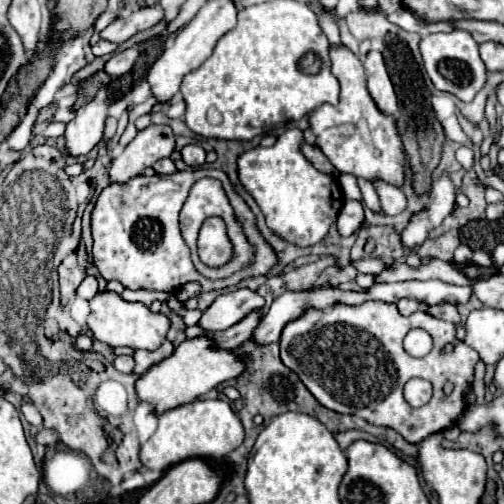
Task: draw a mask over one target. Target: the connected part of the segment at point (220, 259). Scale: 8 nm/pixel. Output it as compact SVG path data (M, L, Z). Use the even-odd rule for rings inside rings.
M225 224L203 226L199 232L199 258L209 266L221 266L231 256L231 244L225 236Z

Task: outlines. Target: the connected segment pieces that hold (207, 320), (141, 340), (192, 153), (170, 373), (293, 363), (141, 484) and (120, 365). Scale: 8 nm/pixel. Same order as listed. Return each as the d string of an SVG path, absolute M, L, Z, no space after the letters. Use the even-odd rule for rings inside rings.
M241 288L219 296L201 316L199 326L205 330L227 330L241 322L249 312L261 312L265 298L253 290Z
M99 292L91 302L91 314L87 318L87 326L91 328L93 336L107 346L129 346L133 350L157 350L171 328L171 318L165 314L151 312L145 304L139 302L125 302L115 292Z
M189 144L181 150L181 158L183 162L189 166L189 168L199 168L205 164L205 150L201 146L195 146L195 144Z
M205 336L185 340L173 352L173 356L169 356L161 364L153 366L147 374L143 374L137 380L135 388L137 388L139 400L153 404L155 410L159 414L163 414L169 408L175 408L175 406L181 406L185 402L191 402L191 400L199 398L201 394L209 392L211 388L215 388L217 384L221 384L225 380L237 378L241 374L241 368L245 368L245 362L235 352L213 350L211 344L213 342L209 338L205 338Z
M369 300L369 302L357 304L357 306L333 304L323 310L307 308L299 318L287 322L287 326L281 332L279 346L281 346L283 364L299 376L299 380L307 386L307 390L315 396L315 400L319 404L323 404L325 408L339 412L339 414L355 414L375 426L393 428L411 444L417 444L425 436L431 436L433 432L441 432L447 426L453 426L457 422L457 416L461 416L461 412L465 410L465 388L467 388L469 380L473 380L473 366L479 360L479 356L477 356L477 352L473 352L473 348L469 348L463 342L457 342L455 324L433 318L427 312L415 312L413 316L401 316L397 312L395 304L377 302L377 300ZM411 328L423 328L433 338L433 352L427 354L425 358L411 358L403 350L403 338ZM447 344L455 344L455 350L451 354L443 352L443 348ZM411 378L425 378L433 384L433 398L431 398L431 402L427 402L421 408L411 408L407 404L407 400L403 398L403 386ZM445 382L455 384L455 388L449 396L443 396Z
M136 472L133 474L133 476L129 476L129 478L125 478L121 486L125 488L125 491L131 491L131 490L141 489L146 487L146 483L142 473Z
M115 356L113 366L123 374L131 374L133 372L133 356Z

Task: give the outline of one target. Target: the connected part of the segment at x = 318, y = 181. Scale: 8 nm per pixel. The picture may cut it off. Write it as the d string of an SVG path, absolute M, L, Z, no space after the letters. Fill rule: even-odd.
M289 128L277 138L275 146L257 146L243 152L237 158L237 174L243 188L261 208L267 226L285 242L303 248L319 244L329 234L329 228L337 222L343 208L343 194L333 176L319 172L311 162L307 162L301 154L301 144L303 132L299 128Z

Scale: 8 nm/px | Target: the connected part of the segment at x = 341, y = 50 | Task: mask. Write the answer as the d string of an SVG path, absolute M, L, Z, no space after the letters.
M329 46L329 58L331 58L331 72L341 84L341 94L339 94L339 104L321 104L309 114L309 130L315 134L315 144L321 148L321 152L331 160L331 164L337 168L337 172L347 172L357 178L367 178L375 180L381 178L393 186L401 186L405 174L405 152L401 152L401 138L397 136L397 128L391 116L385 116L375 104L373 98L369 96L365 88L365 72L363 72L363 62L345 46Z

